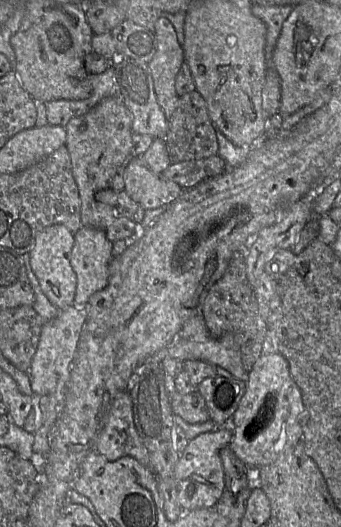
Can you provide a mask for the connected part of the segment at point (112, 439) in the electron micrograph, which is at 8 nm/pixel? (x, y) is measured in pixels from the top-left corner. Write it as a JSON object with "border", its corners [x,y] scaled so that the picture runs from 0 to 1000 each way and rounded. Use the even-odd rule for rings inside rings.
{"border":[[[372,746],[346,748],[328,761],[279,858],[323,875],[367,865],[387,867],[431,890],[440,888],[437,860],[399,825],[387,759]]]}

